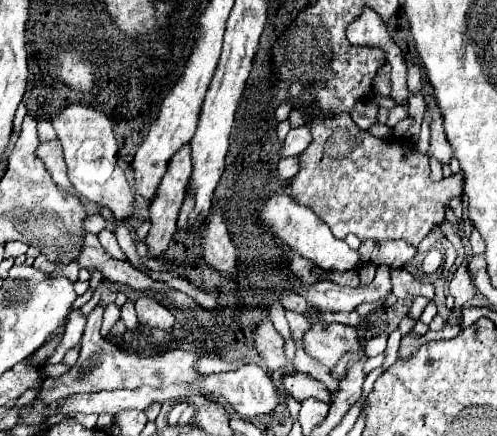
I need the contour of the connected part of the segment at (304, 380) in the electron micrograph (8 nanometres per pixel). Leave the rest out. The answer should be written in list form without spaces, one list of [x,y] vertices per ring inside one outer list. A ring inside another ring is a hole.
[[[283,374],[283,388],[287,394],[291,394],[297,402],[303,402],[305,398],[317,398],[329,402],[329,392],[323,384],[311,380],[307,374]]]

